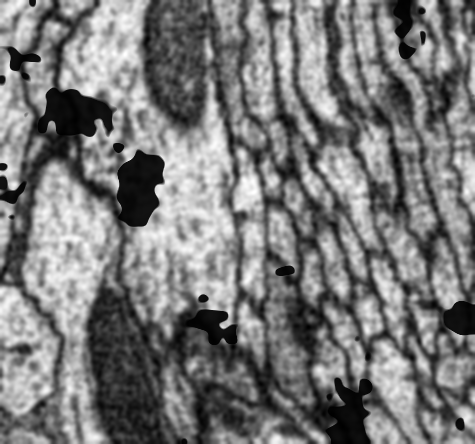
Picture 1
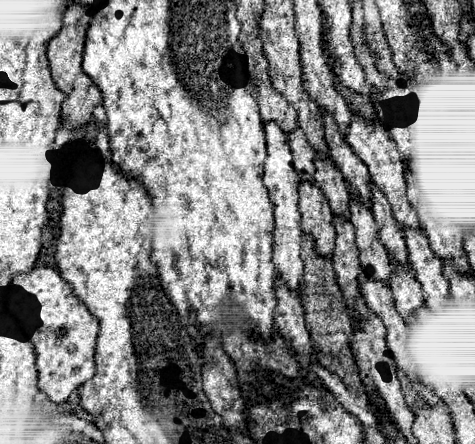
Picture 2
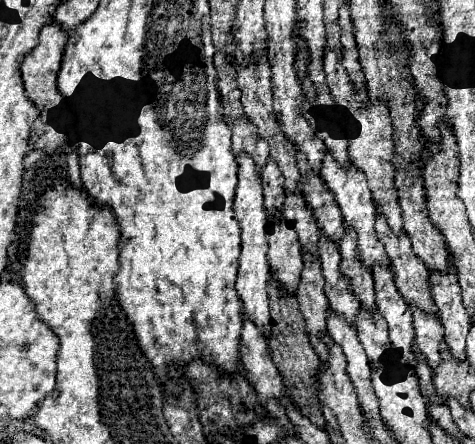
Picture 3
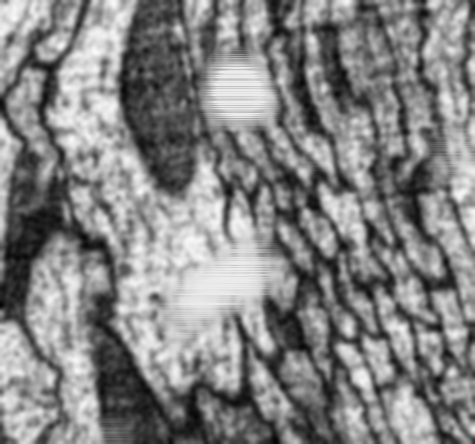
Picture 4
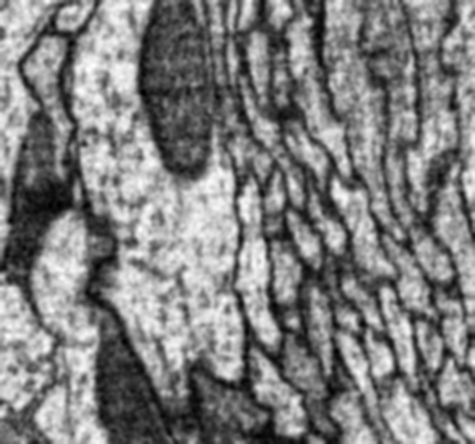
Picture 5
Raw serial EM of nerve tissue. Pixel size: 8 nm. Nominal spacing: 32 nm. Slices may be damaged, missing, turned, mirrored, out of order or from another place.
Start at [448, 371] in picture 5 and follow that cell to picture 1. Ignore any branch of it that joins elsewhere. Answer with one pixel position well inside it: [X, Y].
[455, 371]

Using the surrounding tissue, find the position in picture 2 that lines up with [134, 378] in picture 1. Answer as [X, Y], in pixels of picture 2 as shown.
[173, 356]

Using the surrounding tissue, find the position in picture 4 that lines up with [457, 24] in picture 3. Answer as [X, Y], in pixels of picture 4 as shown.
[435, 29]

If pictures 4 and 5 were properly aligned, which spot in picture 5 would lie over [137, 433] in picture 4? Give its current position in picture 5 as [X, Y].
[131, 405]

